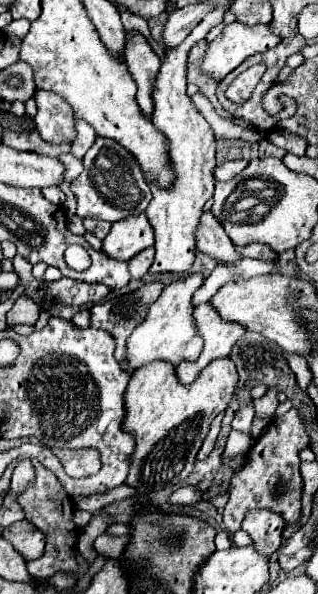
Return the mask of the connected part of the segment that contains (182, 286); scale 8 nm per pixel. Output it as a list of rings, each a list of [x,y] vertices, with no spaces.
[[[193,273],[163,289],[163,295],[159,295],[159,299],[151,305],[143,323],[127,339],[125,359],[129,371],[137,371],[139,367],[153,361],[165,361],[171,365],[179,365],[181,361],[197,361],[203,349],[203,341],[195,339],[195,329],[191,327],[191,311],[193,311],[191,295],[193,291],[199,289],[201,283],[203,283],[203,275]]]

